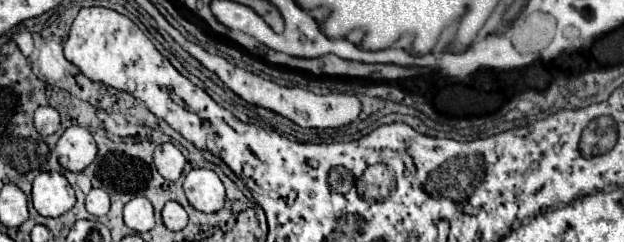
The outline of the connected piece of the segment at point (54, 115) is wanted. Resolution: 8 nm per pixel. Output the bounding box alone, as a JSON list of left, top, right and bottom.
[34,106,60,136]

